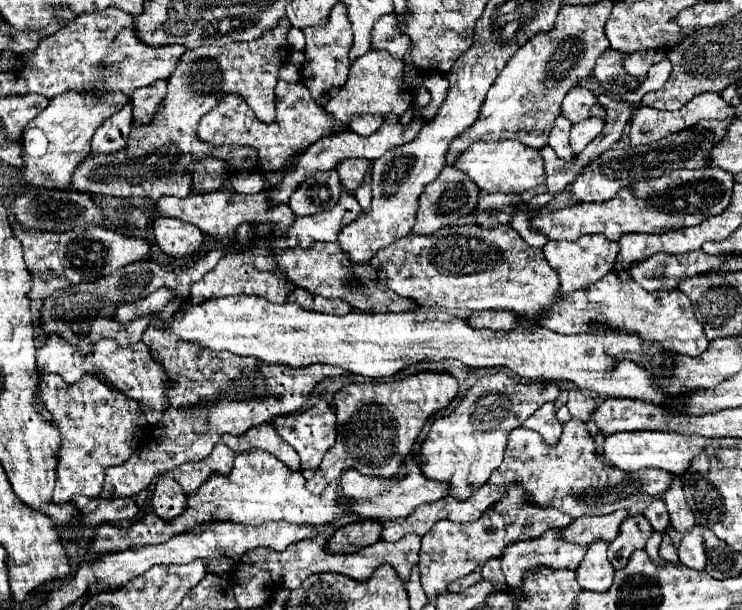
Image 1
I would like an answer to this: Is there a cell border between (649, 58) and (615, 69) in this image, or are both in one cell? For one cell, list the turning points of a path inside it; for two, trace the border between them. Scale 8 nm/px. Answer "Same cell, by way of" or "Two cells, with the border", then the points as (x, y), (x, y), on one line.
Two cells, with the border (623, 54), (624, 62), (622, 63), (622, 65), (623, 68), (625, 68), (625, 72), (633, 76), (633, 78), (637, 80), (639, 84)

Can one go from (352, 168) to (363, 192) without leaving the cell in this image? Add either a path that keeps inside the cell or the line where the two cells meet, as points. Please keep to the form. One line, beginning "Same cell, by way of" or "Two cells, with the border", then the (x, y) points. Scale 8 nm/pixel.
Two cells, with the border (353, 192), (357, 190), (357, 188), (361, 186), (361, 184), (364, 182), (366, 171), (370, 169)

